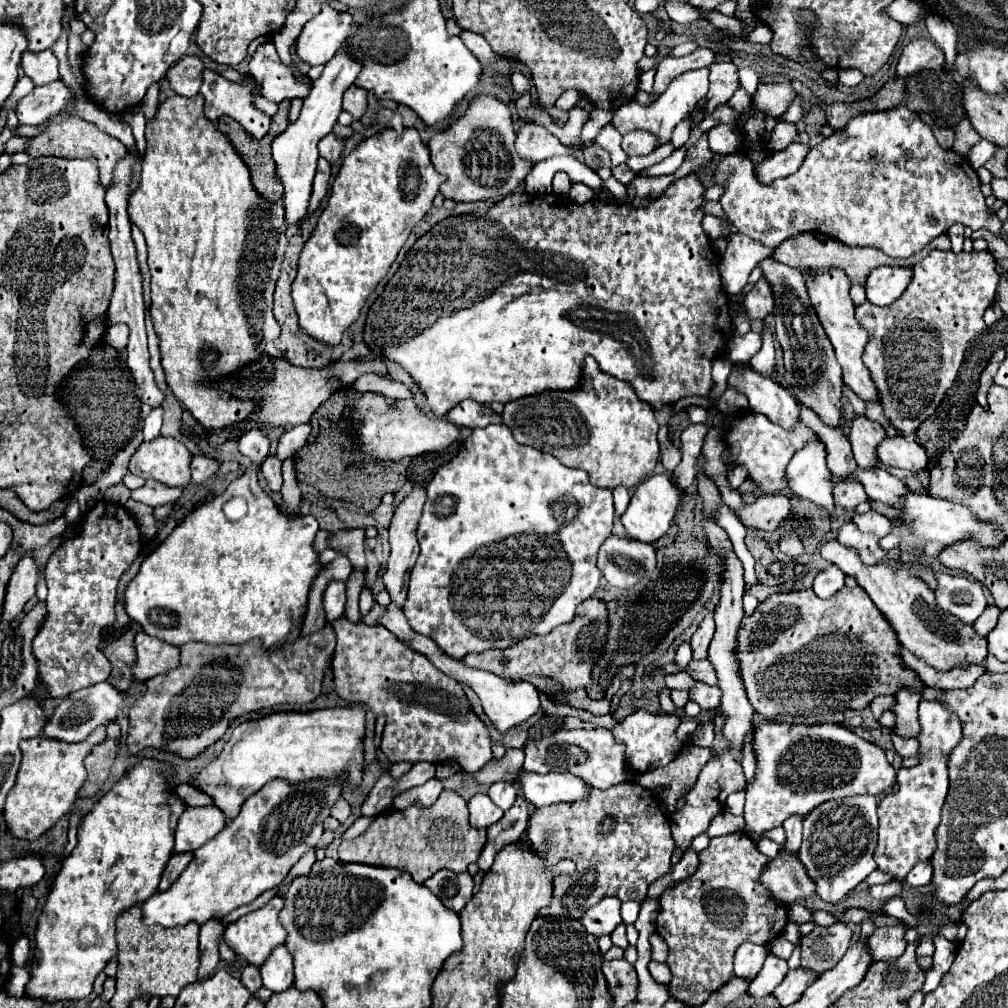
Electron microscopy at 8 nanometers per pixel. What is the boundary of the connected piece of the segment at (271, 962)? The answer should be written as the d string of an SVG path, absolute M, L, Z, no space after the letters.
M286 945L276 947L266 963L260 967L264 987L272 993L280 993L294 985L294 961Z

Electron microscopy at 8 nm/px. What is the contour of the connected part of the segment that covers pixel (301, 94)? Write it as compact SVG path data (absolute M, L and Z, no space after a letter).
M268 41L258 47L250 61L250 75L262 83L262 93L270 101L306 99L310 93L310 79L298 79L278 57L274 43Z

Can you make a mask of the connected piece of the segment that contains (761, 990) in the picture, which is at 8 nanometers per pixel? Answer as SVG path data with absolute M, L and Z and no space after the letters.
M770 955L766 959L762 971L750 983L746 993L754 995L754 997L766 997L766 995L770 995L770 991L774 991L774 987L780 985L780 981L786 977L786 973L788 973L788 963L784 959Z

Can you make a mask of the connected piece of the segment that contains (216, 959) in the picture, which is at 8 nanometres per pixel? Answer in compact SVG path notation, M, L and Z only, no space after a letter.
M210 919L208 923L204 923L200 927L200 967L198 967L198 979L208 979L216 965L220 963L220 955L218 955L218 937L224 933L224 927L220 921Z

